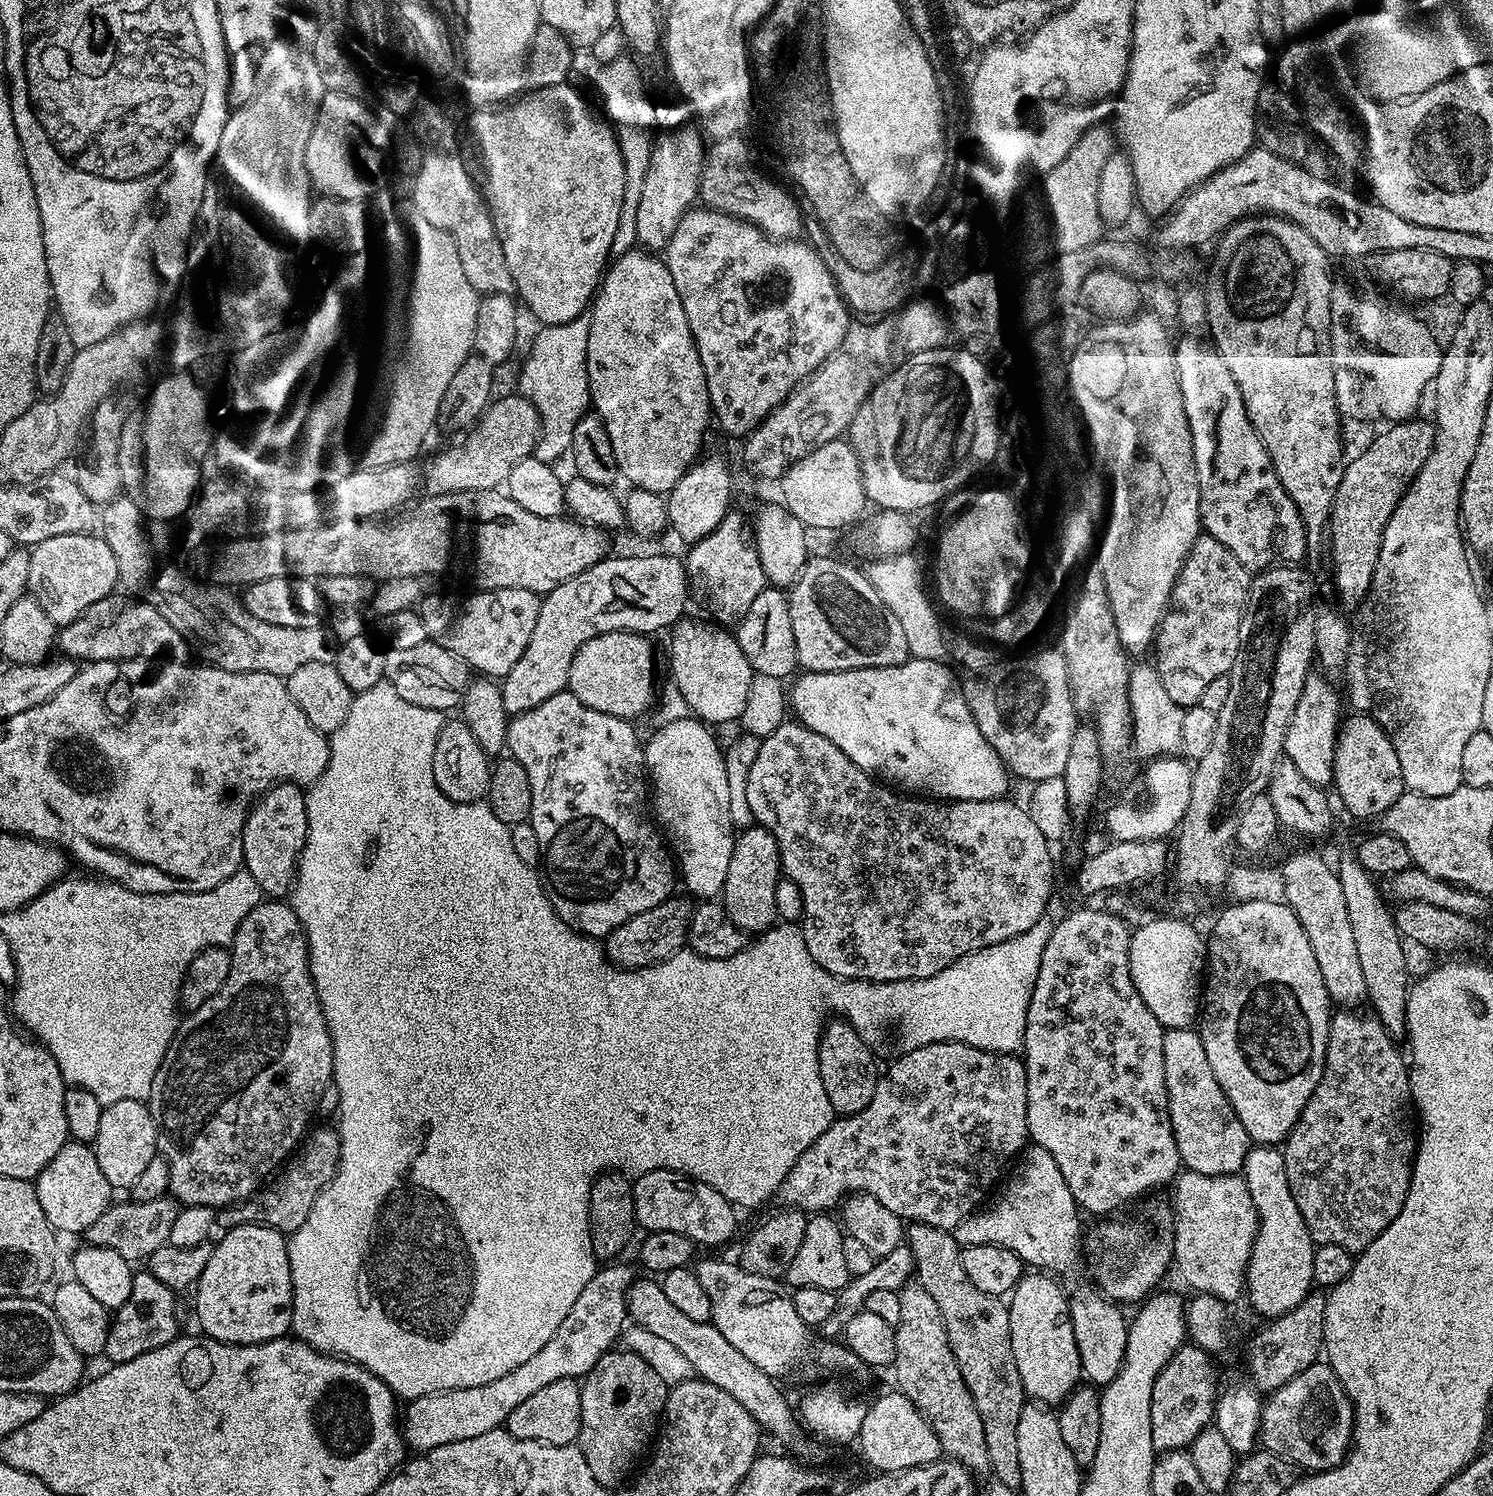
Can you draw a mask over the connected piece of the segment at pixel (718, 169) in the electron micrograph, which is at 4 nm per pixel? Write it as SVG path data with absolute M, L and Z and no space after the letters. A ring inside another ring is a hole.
M739 135L722 137L707 149L699 199L714 212L725 212L728 216L749 220L754 227L775 239L791 240L799 237L800 208L795 198L786 189L779 188L774 181L767 180L752 165L752 152L746 141Z

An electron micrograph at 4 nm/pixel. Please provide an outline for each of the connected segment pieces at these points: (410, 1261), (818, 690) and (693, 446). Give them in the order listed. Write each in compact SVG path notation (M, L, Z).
M382 679L382 680L380 680L380 681L379 681L379 682L378 682L378 686L370 686L370 690L366 690L366 691L365 691L365 692L357 692L357 693L355 693L355 695L353 695L353 698L352 698L352 705L351 705L351 706L350 706L350 714L349 714L349 715L348 715L348 717L347 717L347 718L346 718L346 722L342 722L342 726L338 726L338 730L334 730L334 731L333 731L333 732L331 732L331 734L330 734L330 739L329 739L329 742L328 742L328 749L329 749L329 750L330 750L330 758L329 758L329 759L328 759L328 765L327 765L327 766L326 766L326 770L325 770L325 771L324 771L324 773L322 773L322 774L321 774L321 776L320 776L320 777L319 777L319 778L318 778L318 779L316 779L316 782L315 782L315 784L313 784L313 785L311 785L311 787L309 787L309 788L308 788L308 789L307 789L307 792L306 792L306 818L307 818L307 819L308 819L308 837L307 837L307 838L306 838L306 842L305 842L305 843L304 843L304 849L303 849L303 850L302 850L302 854L301 854L301 855L300 855L300 860L299 860L299 862L298 862L298 863L297 863L297 864L296 864L296 878L295 878L295 881L294 881L294 883L293 883L293 885L292 885L292 887L291 887L291 889L290 889L290 903L291 903L291 906L292 906L292 909L293 909L293 910L294 910L294 914L295 914L295 915L296 915L296 916L297 916L297 917L298 917L298 918L299 918L299 919L300 919L300 921L301 921L301 922L302 922L302 926L303 926L303 927L304 927L304 933L305 933L305 934L306 934L306 935L307 935L307 936L308 936L308 968L309 968L309 970L310 970L310 971L311 971L311 972L312 972L312 981L313 981L313 982L314 982L314 986L315 986L315 987L316 987L316 993L317 993L317 994L318 994L318 998L319 998L319 999L320 999L320 1005L321 1005L321 1006L322 1006L322 1010L323 1010L323 1011L324 1011L324 1017L325 1017L325 1018L326 1018L326 1022L327 1022L327 1023L328 1023L328 1029L329 1029L329 1030L330 1030L330 1038L331 1038L331 1039L332 1039L332 1049L333 1049L333 1050L334 1050L334 1066L333 1066L333 1067L332 1067L332 1084L333 1084L333 1085L334 1085L334 1092L335 1092L335 1088L336 1088L336 1092L337 1092L337 1096L336 1096L336 1100L337 1100L337 1104L336 1104L336 1108L337 1108L337 1110L338 1110L338 1111L340 1111L340 1124L339 1124L339 1123L338 1123L338 1131L339 1131L339 1133L340 1133L340 1162L339 1162L339 1164L337 1164L337 1165L336 1165L336 1173L335 1173L335 1174L334 1174L334 1178L333 1178L333 1179L332 1179L332 1181L331 1181L331 1182L330 1182L330 1183L328 1183L328 1185L327 1185L327 1186L326 1186L326 1187L324 1187L324 1188L323 1188L323 1190L322 1190L322 1191L320 1191L320 1193L319 1193L319 1194L318 1194L318 1198L317 1198L317 1199L316 1199L316 1201L315 1201L315 1202L314 1202L314 1206L310 1206L310 1218L306 1218L306 1222L302 1222L302 1226L298 1226L298 1230L297 1230L297 1231L296 1231L296 1232L293 1232L293 1233L291 1233L291 1235L289 1235L289 1236L288 1236L288 1237L287 1237L287 1241L288 1241L288 1257L289 1257L289 1258L290 1258L290 1278L291 1278L291 1279L292 1279L292 1327L291 1327L291 1331L292 1331L292 1332L293 1332L293 1333L294 1333L294 1336L295 1336L295 1339L298 1339L298 1340L301 1340L301 1342L302 1342L302 1343L303 1343L303 1344L309 1344L309 1345L310 1345L310 1347L312 1347L312 1348L313 1348L313 1349L314 1349L314 1350L318 1350L318 1351L319 1351L319 1352L325 1352L325 1354L326 1354L326 1355L328 1355L328 1356L339 1356L339 1357L341 1357L341 1358L347 1358L347 1359L350 1359L350 1360L352 1360L352 1361L354 1361L354 1362L355 1362L355 1364L362 1364L362 1365L364 1365L364 1367L365 1367L365 1368L369 1368L369 1369L370 1369L370 1370L371 1370L371 1371L372 1371L372 1373L373 1373L373 1374L375 1374L375 1376L377 1376L377 1378L378 1378L378 1379L380 1379L380 1380L381 1380L381 1381L382 1381L382 1382L386 1382L386 1383L387 1383L387 1384L388 1384L388 1388L389 1388L389 1389L390 1389L390 1390L391 1390L391 1391L392 1391L392 1392L394 1392L394 1393L396 1393L396 1395L397 1395L397 1397L400 1397L400 1398L415 1398L415 1397L417 1397L417 1396L429 1396L429 1395L430 1395L430 1394L434 1394L434 1393L435 1393L435 1392L445 1392L445 1391L446 1391L446 1390L458 1390L458 1389L459 1389L459 1388L469 1388L469 1387L470 1387L470 1386L482 1386L482 1385L483 1385L483 1384L485 1384L485 1383L486 1383L486 1382L494 1382L494 1378L502 1378L502 1374L510 1374L510 1370L514 1370L514 1369L515 1369L515 1368L517 1368L517 1367L518 1367L518 1366L522 1366L522 1362L530 1362L530 1358L534 1358L534 1354L538 1354L538 1350L542 1350L542 1346L546 1346L546 1342L550 1342L550 1338L554 1338L554 1330L558 1330L558 1326L562 1326L562 1322L563 1322L563 1320L564 1320L564 1319L565 1319L565 1318L566 1318L566 1314L570 1314L570 1306L574 1306L574 1302L578 1302L578 1294L582 1294L582 1290L583 1290L583 1289L584 1289L584 1288L585 1288L585 1286L586 1286L586 1282L590 1282L590 1278L591 1278L591 1277L592 1277L592 1275L594 1275L594 1273L595 1273L595 1272L597 1272L597 1270L598 1270L598 1261L597 1261L597 1258L596 1258L596 1256L595 1256L595 1254L593 1254L593 1253L592 1253L592 1243L591 1243L591 1242L590 1242L590 1194L591 1194L591 1193L592 1193L592 1184L593 1184L593 1182L595 1182L595 1181L596 1181L596 1177L597 1177L597 1176L599 1176L599 1175L601 1175L601 1174L603 1174L603 1173L605 1173L605 1172L610 1172L610 1171L614 1171L614 1172L618 1172L618 1173L621 1173L621 1174L639 1174L639 1173L641 1173L641 1172L649 1172L649 1171L650 1171L650 1170L670 1170L670 1171L671 1171L671 1172L680 1172L680 1173L681 1173L681 1174L682 1174L682 1175L684 1175L684 1176L689 1176L689 1178L691 1178L691 1179L692 1179L692 1180L697 1180L697 1181L698 1181L698 1182L706 1182L706 1183L707 1183L707 1184L708 1184L708 1185L710 1185L710 1187L711 1187L711 1188L713 1188L713 1189L714 1189L714 1190L718 1190L718 1191L719 1191L719 1192L723 1192L723 1193L724 1193L724 1196L725 1196L725 1197L726 1197L726 1198L727 1198L727 1200L728 1200L728 1201L729 1201L729 1202L731 1202L731 1204L732 1204L732 1205L733 1205L733 1206L735 1206L735 1207L736 1207L736 1208L737 1208L737 1209L740 1209L740 1210L743 1210L743 1208L756 1208L756 1207L758 1207L758 1206L759 1206L759 1204L764 1204L764 1203L766 1203L766 1202L767 1202L767 1200L768 1200L768 1199L769 1199L769 1200L770 1200L770 1201L771 1201L771 1200L772 1200L772 1199L773 1199L773 1197L775 1197L775 1194L776 1194L776 1192L777 1192L777 1190L779 1190L779 1188L780 1188L780 1187L781 1187L781 1186L782 1186L782 1182L783 1182L783 1181L784 1181L784 1179L785 1179L785 1178L786 1178L786 1174L790 1174L790 1166L794 1166L794 1162L798 1162L798 1158L802 1158L802 1150L806 1150L806 1146L810 1146L810 1145L811 1145L811 1144L812 1144L812 1143L813 1143L813 1142L814 1142L814 1138L818 1138L818 1137L820 1137L820 1136L821 1136L821 1135L822 1135L822 1133L823 1133L823 1132L825 1132L825 1131L826 1131L826 1130L827 1130L827 1128L828 1128L828 1127L830 1127L830 1126L831 1126L831 1125L832 1125L832 1121L833 1121L833 1119L834 1119L834 1113L833 1113L833 1111L832 1111L832 1107L831 1107L831 1106L830 1106L830 1098L826 1098L826 1089L825 1089L825 1088L824 1088L824 1087L823 1087L823 1086L822 1086L822 1074L821 1074L821 1073L820 1073L820 1063L819 1063L819 1062L818 1062L818 1046L819 1046L819 1045L820 1045L820 1036L821 1036L821 1035L822 1035L822 1033L824 1033L824 1029L825 1029L825 1027L826 1027L826 1021L827 1021L827 1020L828 1020L828 1019L829 1019L829 1017L831 1017L831 1016L833 1016L833 1017L836 1017L836 1018L843 1018L843 1019L845 1019L845 1020L847 1020L847 1021L848 1021L848 1023L849 1023L849 1024L851 1024L851 1025L852 1025L852 1027L853 1027L853 1028L855 1028L855 1029L856 1029L856 1031L857 1031L857 1032L859 1032L859 1033L860 1033L860 1036L861 1036L861 1038L862 1038L862 1039L864 1039L864 1040L867 1040L867 1041L868 1041L868 1043L869 1043L869 1045L872 1045L872 1046L877 1046L877 1045L876 1045L876 1044L880 1044L880 1043L882 1043L882 1042L883 1042L883 1040L884 1040L884 1032L888 1032L888 1031L892 1031L892 1032L896 1032L896 1040L897 1040L897 1042L898 1042L898 1043L900 1043L900 1044L901 1044L901 1046L902 1046L902 1047L901 1047L901 1049L903 1049L903 1051L904 1051L904 1052L909 1052L909 1051L910 1051L910 1050L914 1050L914 1049L915 1049L915 1048L921 1048L921 1047L922 1047L922 1046L926 1046L926 1045L927 1045L927 1044L937 1044L937 1043L938 1043L938 1042L962 1042L962 1043L963 1043L963 1044L969 1044L969 1045L970 1045L970 1046L974 1046L974 1047L975 1047L975 1048L977 1048L977 1049L978 1049L978 1050L990 1050L990 1051L991 1051L991 1052L1006 1052L1006 1053L1009 1053L1009 1054L1016 1054L1016 1053L1019 1053L1019 1052L1020 1052L1020 1051L1021 1051L1021 1049L1023 1049L1023 1046L1024 1046L1024 1031L1025 1031L1025 1030L1026 1030L1026 1014L1027 1014L1027 1013L1028 1013L1028 1007L1029 1007L1029 1006L1030 1006L1030 998L1031 998L1031 997L1032 997L1032 991L1033 991L1033 990L1034 990L1034 982L1035 982L1035 981L1036 981L1036 979L1037 979L1037 978L1038 978L1038 966L1042 966L1042 950L1046 950L1046 942L1050 942L1050 934L1051 934L1051 933L1052 933L1052 926L1053 926L1053 921L1052 921L1052 920L1051 920L1051 919L1048 919L1048 918L1045 918L1045 919L1042 919L1042 920L1039 920L1039 921L1038 921L1038 922L1034 922L1034 926L1030 926L1030 930L1026 930L1026 931L1025 931L1025 932L1023 932L1023 933L1022 933L1022 934L1018 934L1018 935L1017 935L1017 936L1015 936L1015 937L1014 937L1014 938L1006 938L1006 942L998 942L998 946L986 946L986 947L985 947L985 948L983 948L983 949L982 949L982 950L978 950L978 951L977 951L977 952L971 952L971 953L970 953L970 954L966 954L966 955L965 955L965 956L963 956L963 957L962 957L962 958L958 958L958 959L957 959L957 960L956 960L956 961L955 961L955 962L953 962L953 964L951 964L951 965L950 965L950 966L946 966L946 970L938 970L938 974L934 974L934 975L933 975L933 976L931 976L931 977L930 977L930 978L918 978L918 979L917 979L917 980L895 980L895 981L894 981L894 982L874 982L874 981L873 981L873 980L842 980L842 979L840 979L840 977L838 977L838 976L835 976L835 975L834 975L834 974L830 974L830 973L829 973L829 972L827 972L827 971L826 971L826 970L822 970L822 966L818 966L818 962L814 962L814 958L810 958L810 954L809 954L809 953L808 953L808 951L807 951L807 950L806 950L806 938L805 938L805 937L804 937L804 929L803 929L803 927L801 927L801 925L800 925L800 924L799 924L799 923L785 923L785 922L777 922L777 923L775 923L775 924L773 924L773 925L772 925L772 927L771 927L771 928L769 928L769 929L768 929L768 931L767 931L767 932L765 932L765 933L763 933L763 935L761 935L761 936L760 936L760 937L759 937L759 938L758 938L758 939L755 939L755 940L758 940L758 941L756 941L756 942L755 942L755 943L754 943L754 944L752 944L752 943L749 943L749 944L748 944L748 945L747 945L747 946L745 946L745 947L744 947L744 948L743 948L743 949L742 949L742 950L741 950L741 951L740 951L740 952L739 952L739 953L738 953L738 954L734 954L734 955L733 955L733 956L731 956L731 957L730 957L730 958L702 958L702 957L701 957L701 956L700 956L700 955L698 955L698 954L697 954L697 953L696 953L696 952L693 952L693 951L691 951L691 950L681 950L681 951L678 951L678 952L675 952L675 954L673 954L673 955L672 955L672 956L671 956L671 957L670 957L670 958L666 958L666 959L665 959L665 960L663 960L663 961L662 961L662 962L658 962L658 963L657 963L657 964L651 964L651 965L650 965L650 966L649 966L649 968L621 968L621 967L619 967L619 966L617 966L617 965L615 965L615 964L613 964L613 963L612 963L612 961L611 961L611 960L609 960L609 959L608 959L608 954L607 954L607 951L605 951L605 949L604 949L604 948L603 948L603 947L601 947L601 945L600 945L600 948L599 948L599 946L598 946L598 945L596 945L596 944L599 944L599 943L597 943L597 941L596 941L596 940L595 940L595 939L592 939L592 938L585 938L585 937L584 937L584 936L583 936L583 935L581 935L581 933L579 933L579 932L577 932L577 931L576 931L576 929L575 929L575 928L572 928L572 927L570 927L570 925L569 925L569 924L567 924L567 923L566 923L566 922L562 922L562 918L561 918L561 917L560 917L560 916L559 916L559 914L558 914L558 913L557 913L557 912L556 912L556 911L555 911L555 910L554 910L554 906L553 906L553 905L552 905L552 902L551 902L551 899L550 899L550 897L549 897L549 895L548 895L548 893L547 893L547 891L546 891L546 884L545 884L545 881L544 881L544 880L543 880L543 879L542 879L542 876L541 876L541 873L540 873L540 872L539 872L539 871L537 871L537 869L536 869L536 868L535 868L535 867L533 867L533 865L530 865L530 864L527 864L527 863L526 863L526 862L522 862L522 858L518 858L518 854L517 854L517 853L516 853L516 851L514 851L514 842L513 842L513 841L512 841L512 829L511 829L511 827L509 827L509 825L507 825L507 824L503 824L503 823L502 823L502 822L501 822L501 821L500 821L500 819L498 819L498 817L497 817L497 816L496 816L496 815L495 815L495 814L494 814L494 810L493 810L493 809L492 809L492 808L491 808L491 806L490 806L490 805L488 805L488 803L486 803L486 802L477 802L477 803L475 803L475 804L459 804L459 803L458 803L458 802L454 802L454 801L453 801L453 800L451 800L451 799L450 799L450 798L446 798L446 794L442 794L442 790L438 790L438 786L437 786L437 785L436 785L436 783L435 783L435 782L434 782L434 750L435 750L435 749L436 749L436 743L437 743L437 742L438 742L438 734L439 734L439 733L440 733L440 731L441 731L441 730L442 730L442 726L443 726L443 725L444 725L444 724L445 724L445 722L446 722L446 716L445 716L445 713L444 713L444 712L443 712L443 711L440 711L440 710L438 710L438 709L423 709L423 708L422 708L422 706L414 706L414 704L413 704L413 703L409 703L409 702L406 702L406 700L405 700L405 699L403 699L403 698L402 698L402 697L401 697L401 695L399 695L399 694L398 694L398 692L397 692L397 691L396 691L396 690L395 690L395 688L394 688L394 686L393 686L393 685L392 685L392 684L391 684L391 683L390 683L390 681L388 681L388 680L386 680L386 679Z
M908 659L893 668L855 668L845 672L804 672L791 681L790 712L814 734L830 738L866 775L916 798L941 802L994 800L1009 795L1010 773L1002 758L982 738L964 697L961 681L939 660Z
M633 250L617 257L607 269L604 279L600 282L600 287L590 305L590 315L592 317L592 321L590 322L590 338L586 342L586 366L588 367L588 381L590 382L590 394L592 395L592 399L590 401L591 407L594 409L595 415L602 418L606 434L610 434L610 444L614 446L614 458L618 458L618 466L620 467L621 477L623 477L625 481L628 479L630 482L629 485L641 488L642 490L650 490L651 492L666 494L675 486L678 480L682 478L686 469L688 469L691 464L695 464L698 457L701 455L702 449L700 449L700 447L704 444L704 431L708 428L708 420L710 424L712 405L708 402L708 391L706 390L704 367L702 366L700 355L696 349L696 343L692 337L690 322L686 322L686 310L682 310L682 298L678 298L678 290L674 290L674 278L670 278L670 270L664 265L663 259L661 259L659 255L653 254L647 250Z

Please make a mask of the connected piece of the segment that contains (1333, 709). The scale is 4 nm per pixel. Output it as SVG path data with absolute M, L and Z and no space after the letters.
M1310 674L1306 678L1302 686L1302 698L1298 698L1298 706L1294 706L1294 718L1290 718L1290 726L1284 739L1284 756L1307 781L1327 789L1332 784L1336 733L1339 731L1342 716L1339 716L1340 700L1336 697L1335 686L1316 675Z

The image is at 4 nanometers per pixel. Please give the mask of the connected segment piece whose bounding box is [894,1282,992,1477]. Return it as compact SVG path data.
M909 1282L899 1291L898 1298L898 1323L894 1325L896 1337L896 1384L903 1396L910 1398L912 1405L926 1418L926 1422L938 1434L941 1453L947 1459L956 1460L962 1466L966 1466L969 1472L977 1477L988 1476L991 1473L990 1454L986 1454L986 1436L982 1434L982 1418L978 1414L978 1408L974 1406L974 1400L970 1398L970 1392L966 1382L962 1382L962 1370L958 1370L958 1362L950 1350L950 1338L946 1334L946 1322L942 1322L942 1310L938 1310L938 1302L926 1294L926 1290L919 1282Z

